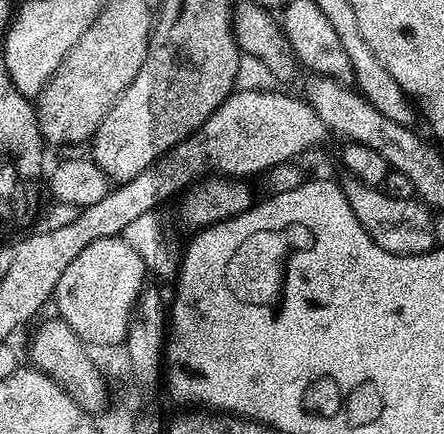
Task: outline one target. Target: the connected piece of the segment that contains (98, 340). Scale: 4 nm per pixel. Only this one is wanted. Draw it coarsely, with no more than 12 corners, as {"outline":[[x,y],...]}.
{"outline":[[122,236],[84,246],[52,304],[95,349],[121,345],[147,283]]}

